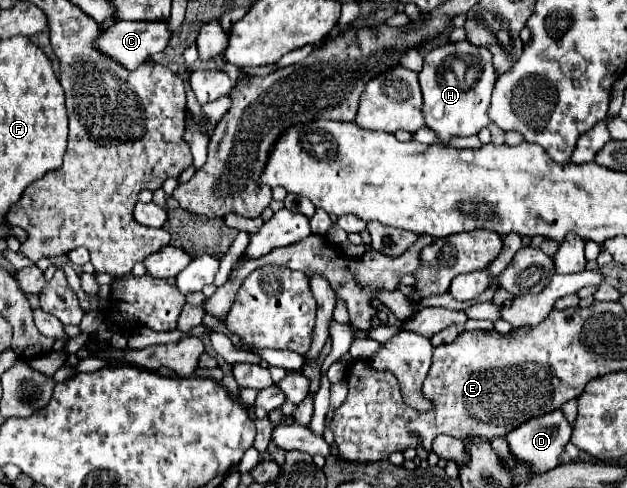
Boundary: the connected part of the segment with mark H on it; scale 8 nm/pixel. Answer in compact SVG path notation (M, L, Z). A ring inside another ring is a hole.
M446 43L442 47L432 49L424 57L424 67L420 71L420 87L422 87L422 115L426 127L432 129L442 143L448 143L454 137L476 135L482 127L490 123L488 109L490 97L496 83L496 73L492 67L490 51L486 47L474 47L470 43ZM454 65L464 65L462 71L454 69Z

